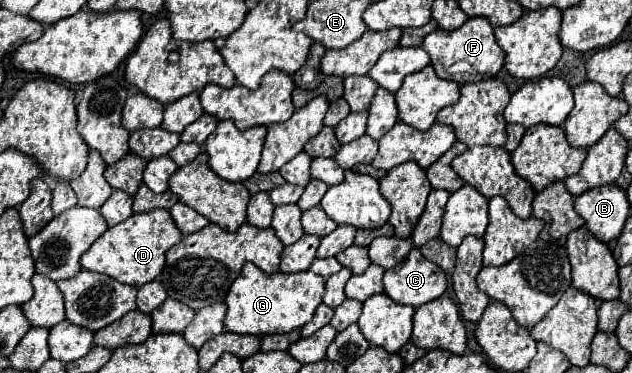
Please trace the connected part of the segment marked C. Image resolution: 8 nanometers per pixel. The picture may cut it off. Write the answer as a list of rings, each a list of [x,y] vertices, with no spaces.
[[[414,247],[400,265],[384,273],[384,293],[410,307],[438,299],[446,287],[446,273],[436,263],[424,259],[418,247]]]

